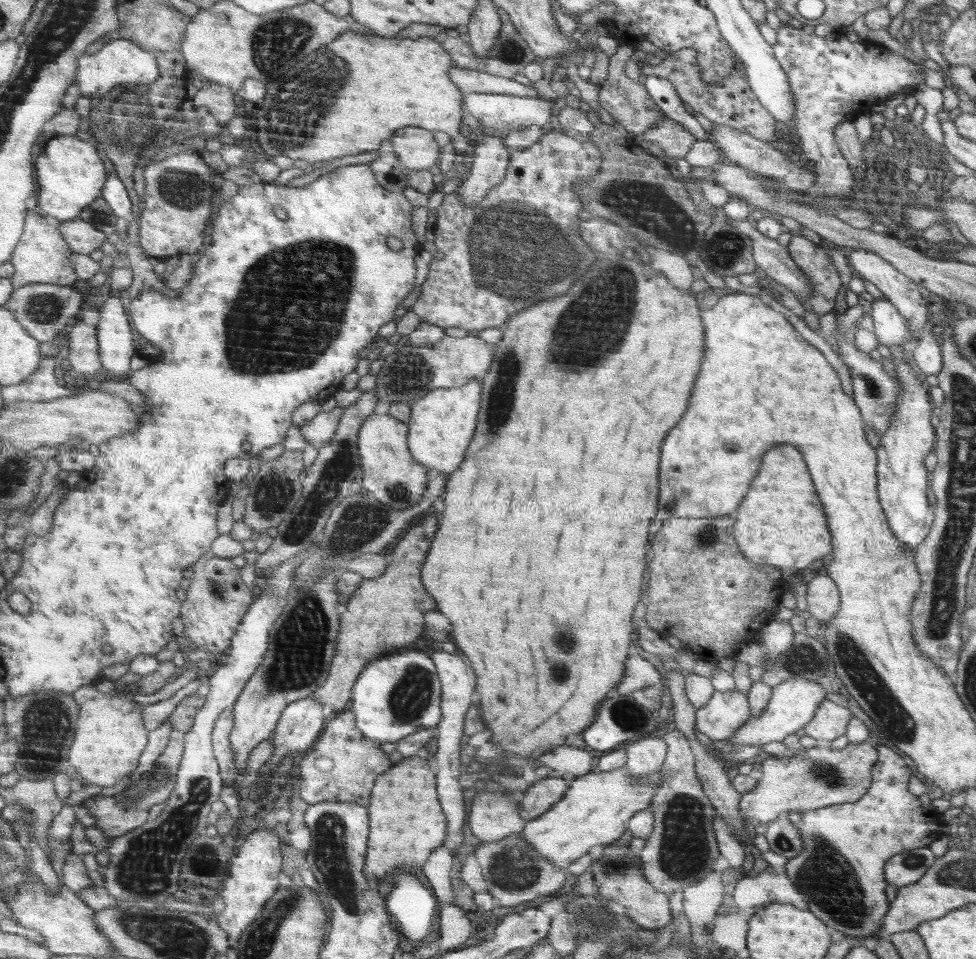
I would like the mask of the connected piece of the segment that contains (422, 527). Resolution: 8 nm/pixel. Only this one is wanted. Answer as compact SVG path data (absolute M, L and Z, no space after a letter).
M431 511L414 521L406 529L406 536L396 543L395 550L392 550L392 553L386 558L387 567L382 572L382 576L378 576L374 580L363 579L358 590L346 602L346 612L341 615L343 624L339 634L338 650L334 662L331 663L330 676L323 686L310 696L320 703L324 702L330 708L331 716L346 706L346 702L350 700L352 686L355 686L356 679L367 668L368 663L397 650L402 650L402 646L416 642L422 634L422 622L424 622L422 616L438 608L438 602L431 593L422 588L422 582L420 582L420 568L426 562L426 554L430 554L428 550L431 550L434 534L438 534L436 532L436 516L435 512Z

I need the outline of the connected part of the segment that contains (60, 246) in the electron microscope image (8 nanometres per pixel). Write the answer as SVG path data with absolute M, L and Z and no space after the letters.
M40 210L29 211L27 226L12 263L16 268L16 275L12 278L15 291L24 286L35 283L60 284L63 286L75 286L79 284L79 274L73 264L74 249L64 236L62 228L52 226L47 215Z

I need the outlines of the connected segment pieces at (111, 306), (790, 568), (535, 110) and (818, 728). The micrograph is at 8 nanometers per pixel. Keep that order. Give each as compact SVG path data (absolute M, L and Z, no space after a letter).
M118 292L110 295L109 302L101 311L99 326L99 344L105 368L127 379L133 373L132 358L137 355L134 346L134 330L129 314L124 310Z
M790 444L768 452L768 456L762 460L760 476L756 476L752 492L748 492L748 500L744 500L744 504L740 504L740 508L736 510L736 540L740 540L740 552L756 560L758 564L778 568L785 575L806 573L808 564L834 551L834 537L830 536L831 530L828 530L824 507L814 490L814 484L806 470L807 462L804 460L803 453Z
M470 93L463 98L463 107L476 118L482 120L482 132L484 130L493 131L495 129L504 132L517 131L526 128L528 125L548 124L557 112L557 101L542 99L540 97L523 97L507 94L486 94Z
M825 699L816 709L812 720L805 724L805 734L820 743L830 742L846 734L852 716L848 708Z

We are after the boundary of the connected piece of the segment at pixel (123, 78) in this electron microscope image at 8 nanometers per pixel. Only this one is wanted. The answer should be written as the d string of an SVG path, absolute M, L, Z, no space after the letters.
M120 38L107 44L96 54L86 54L80 60L79 84L86 97L102 96L116 86L149 86L161 78L161 67L150 47Z

